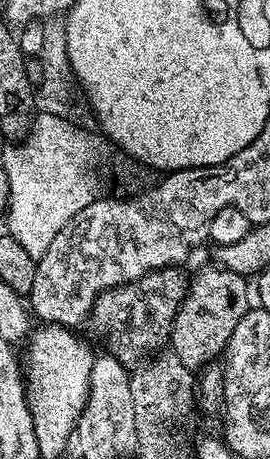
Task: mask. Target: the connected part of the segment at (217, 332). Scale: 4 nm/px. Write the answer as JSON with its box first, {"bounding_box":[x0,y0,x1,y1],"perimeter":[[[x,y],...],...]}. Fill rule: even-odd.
{"bounding_box":[169,264,252,372],"perimeter":[[[221,264],[213,265],[196,271],[194,278],[192,274],[186,288],[186,299],[176,312],[170,333],[169,349],[180,356],[180,364],[187,366],[191,372],[201,371],[223,355],[228,340],[232,340],[232,332],[236,332],[236,324],[240,324],[242,317],[252,308],[252,290],[246,287],[247,279]]]}

